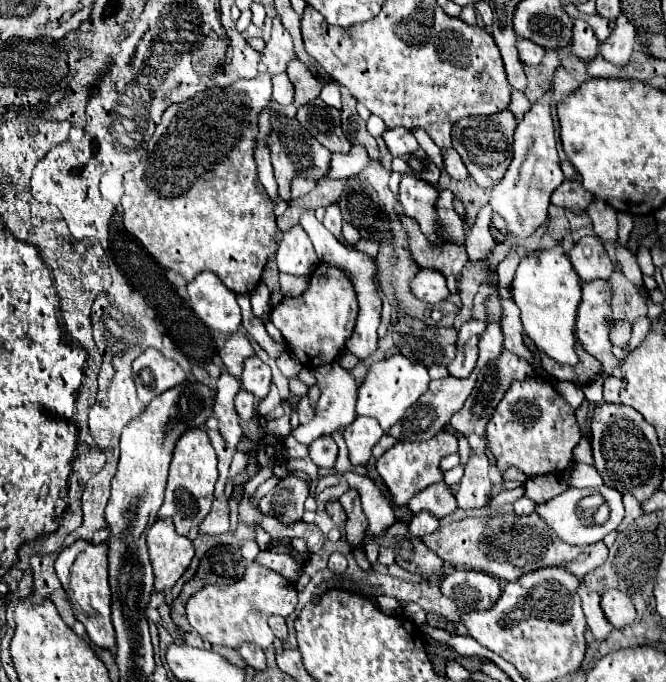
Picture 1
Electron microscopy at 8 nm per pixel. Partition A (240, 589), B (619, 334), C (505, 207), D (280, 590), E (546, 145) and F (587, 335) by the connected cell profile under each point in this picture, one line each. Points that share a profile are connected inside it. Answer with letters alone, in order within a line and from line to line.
A D
B
C E
F

